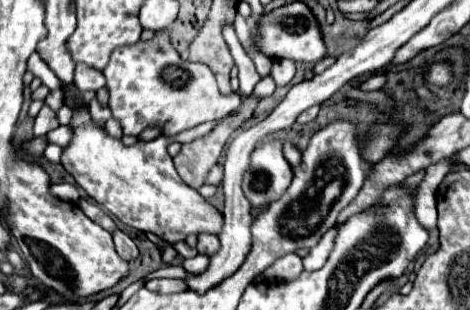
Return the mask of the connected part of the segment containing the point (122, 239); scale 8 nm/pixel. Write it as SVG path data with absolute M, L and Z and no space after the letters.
M116 229L114 231L114 245L116 245L116 251L120 253L120 257L124 259L124 261L134 261L134 259L138 259L138 247L134 245L134 241L126 235L126 233L122 233L120 229Z

